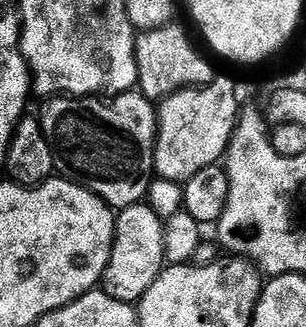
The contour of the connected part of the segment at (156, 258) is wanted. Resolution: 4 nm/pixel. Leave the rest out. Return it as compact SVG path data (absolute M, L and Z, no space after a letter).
M134 204L124 207L120 211L121 214L116 215L115 225L111 230L111 238L113 234L113 247L109 250L109 263L105 266L105 271L102 269L99 274L99 286L106 294L112 296L120 302L128 302L130 304L140 303L141 296L145 289L157 279L158 274L163 269L163 250L160 246L157 247L157 219L158 215L154 213L148 205Z

